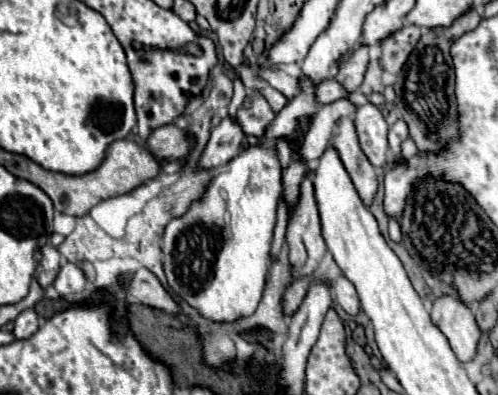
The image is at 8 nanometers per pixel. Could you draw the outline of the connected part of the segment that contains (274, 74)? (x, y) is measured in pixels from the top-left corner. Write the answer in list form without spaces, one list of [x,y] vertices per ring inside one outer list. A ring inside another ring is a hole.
[[[299,64],[281,65],[275,69],[264,67],[259,69],[259,76],[267,81],[271,87],[281,91],[285,97],[293,99],[299,95],[299,77],[301,77]]]

